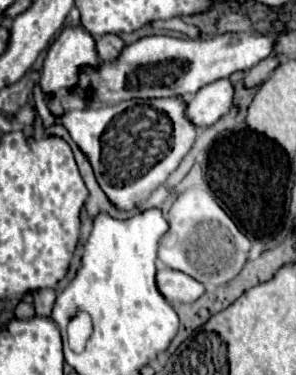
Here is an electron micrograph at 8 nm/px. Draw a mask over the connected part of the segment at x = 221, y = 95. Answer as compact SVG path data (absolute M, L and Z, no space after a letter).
M217 79L199 89L187 105L187 117L197 127L209 127L219 121L233 105L233 83L229 79Z

